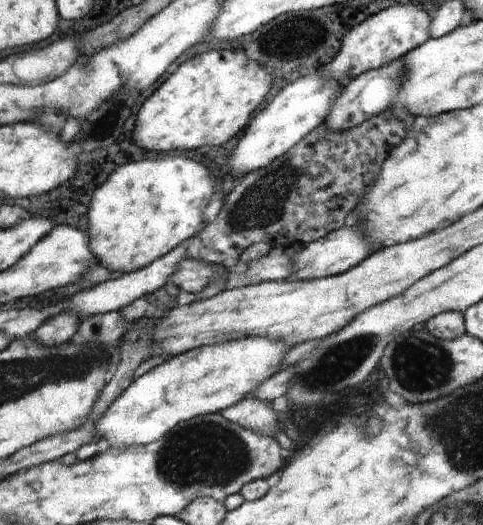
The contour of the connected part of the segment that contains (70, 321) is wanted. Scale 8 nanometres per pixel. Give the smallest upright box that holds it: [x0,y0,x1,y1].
[34,313,79,346]

